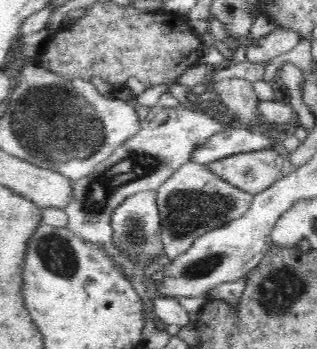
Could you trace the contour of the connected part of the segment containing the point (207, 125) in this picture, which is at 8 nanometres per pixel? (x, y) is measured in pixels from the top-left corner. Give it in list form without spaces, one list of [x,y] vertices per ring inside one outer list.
[[[189,105],[152,108],[136,136],[113,152],[110,157],[103,159],[101,164],[96,164],[88,175],[73,181],[72,204],[69,204],[65,210],[69,218],[68,229],[75,233],[75,236],[103,248],[106,254],[119,265],[122,275],[131,283],[147,308],[153,306],[149,300],[152,295],[147,291],[142,280],[147,268],[142,264],[130,264],[118,250],[114,250],[114,246],[110,244],[111,214],[127,195],[147,189],[157,191],[165,180],[173,176],[177,168],[193,161],[193,153],[202,145],[211,141],[213,136],[221,135],[236,125],[239,124],[234,120],[222,119],[203,108]]]

